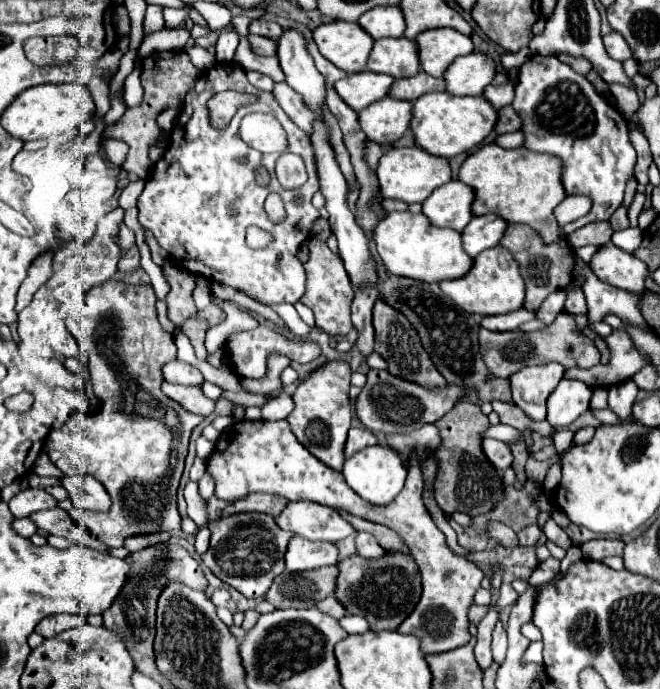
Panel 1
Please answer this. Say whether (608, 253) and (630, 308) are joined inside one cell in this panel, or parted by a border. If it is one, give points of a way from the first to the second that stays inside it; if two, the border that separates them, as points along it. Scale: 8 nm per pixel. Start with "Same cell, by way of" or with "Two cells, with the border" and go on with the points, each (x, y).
Two cells, with the border (589, 263), (592, 271), (598, 276), (600, 281), (635, 293), (645, 292)

